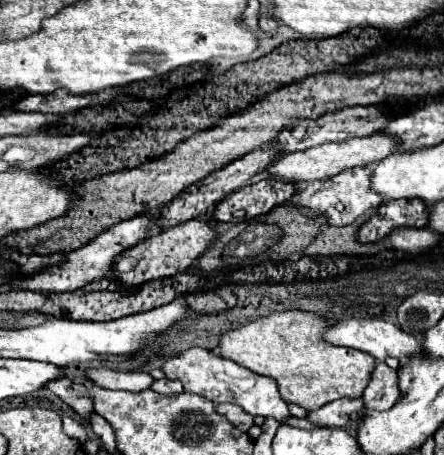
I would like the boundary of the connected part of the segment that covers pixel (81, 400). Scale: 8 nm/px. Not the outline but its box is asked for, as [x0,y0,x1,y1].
[47,377,95,421]

